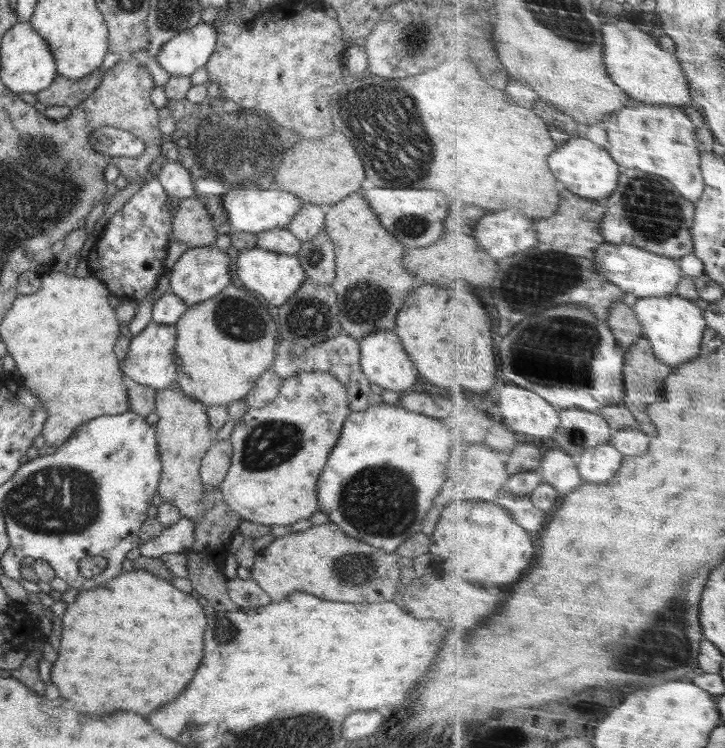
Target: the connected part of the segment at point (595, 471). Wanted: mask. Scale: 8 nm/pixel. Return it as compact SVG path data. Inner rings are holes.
M612 442L590 448L578 456L578 469L585 483L612 481L624 462L624 454Z

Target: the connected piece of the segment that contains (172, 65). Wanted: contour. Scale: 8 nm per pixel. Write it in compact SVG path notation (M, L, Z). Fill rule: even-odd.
M201 21L166 42L154 57L171 76L191 76L210 60L216 42L217 29Z

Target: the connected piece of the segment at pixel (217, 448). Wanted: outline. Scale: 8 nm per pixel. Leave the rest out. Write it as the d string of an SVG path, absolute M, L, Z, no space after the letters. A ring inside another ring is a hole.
M228 439L216 442L202 458L200 477L206 488L218 488L228 473L233 447Z

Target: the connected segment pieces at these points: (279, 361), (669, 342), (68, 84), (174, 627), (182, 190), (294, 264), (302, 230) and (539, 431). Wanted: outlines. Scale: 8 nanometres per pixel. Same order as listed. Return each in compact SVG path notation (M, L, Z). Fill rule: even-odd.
M343 333L319 342L317 345L304 348L298 344L292 344L288 340L277 343L275 348L275 359L273 371L281 378L288 378L300 372L326 372L334 375L347 388L349 409L352 411L366 410L369 407L368 396L370 396L370 384L368 378L363 373L360 364L361 352L359 351L359 341L347 333Z
M668 294L663 297L638 298L633 307L645 328L645 336L653 342L657 357L666 364L677 368L703 354L702 343L705 341L705 332L709 329L709 321L705 317L705 310L694 300L678 294Z
M100 67L92 74L81 78L80 80L70 80L60 74L52 81L52 84L46 90L36 94L37 101L50 106L66 106L71 110L77 108L84 100L98 88L103 80L104 73Z
M146 570L123 571L118 577L90 590L79 591L74 602L68 604L62 616L62 638L58 660L52 666L52 682L58 686L60 696L72 702L74 710L86 714L132 710L148 716L152 710L176 698L186 682L192 680L204 656L204 608L190 593L176 590L170 582Z
M161 160L154 174L170 197L185 199L195 196L191 174L181 163Z
M259 247L236 251L235 254L237 254L235 282L252 291L258 298L266 298L264 303L272 310L281 307L308 278L296 255L276 254Z
M312 203L304 204L285 229L301 241L311 239L324 229L326 213L326 207Z
M510 384L494 400L500 402L496 408L502 410L511 429L522 436L548 438L561 428L561 411L541 394L524 386Z

